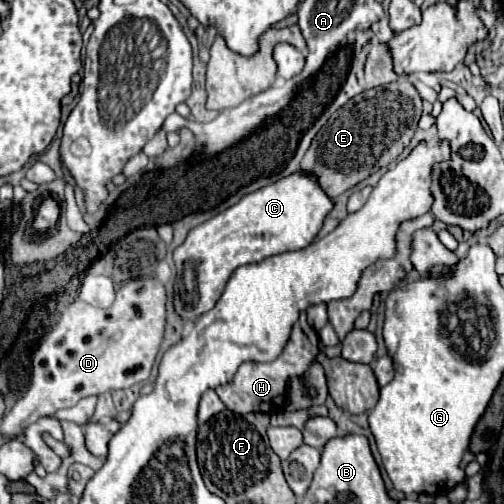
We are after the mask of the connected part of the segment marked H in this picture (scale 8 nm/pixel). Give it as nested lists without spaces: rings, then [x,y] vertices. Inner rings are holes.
[[[301,313],[299,321],[291,329],[291,335],[289,335],[285,349],[281,351],[281,355],[277,359],[267,361],[267,363],[255,363],[255,361],[241,363],[235,377],[229,383],[217,387],[217,395],[221,397],[221,401],[225,403],[227,409],[237,411],[241,415],[245,415],[249,411],[265,411],[265,413],[281,411],[285,405],[285,383],[287,383],[287,379],[293,375],[303,375],[319,351],[321,351],[319,335],[313,327],[309,327],[305,313]]]

